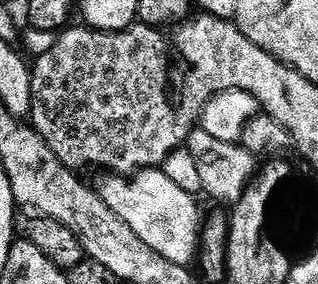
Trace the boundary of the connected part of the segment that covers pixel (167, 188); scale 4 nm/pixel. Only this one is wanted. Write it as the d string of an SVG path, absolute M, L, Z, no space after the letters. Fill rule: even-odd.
M161 168L142 170L132 177L109 176L99 193L107 208L131 228L150 251L175 267L186 267L196 257L200 245L201 223L192 199L172 183ZM174 198L173 202L169 202Z

